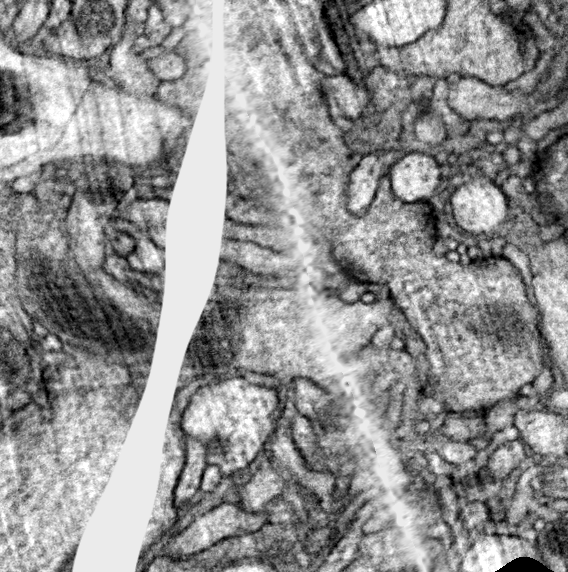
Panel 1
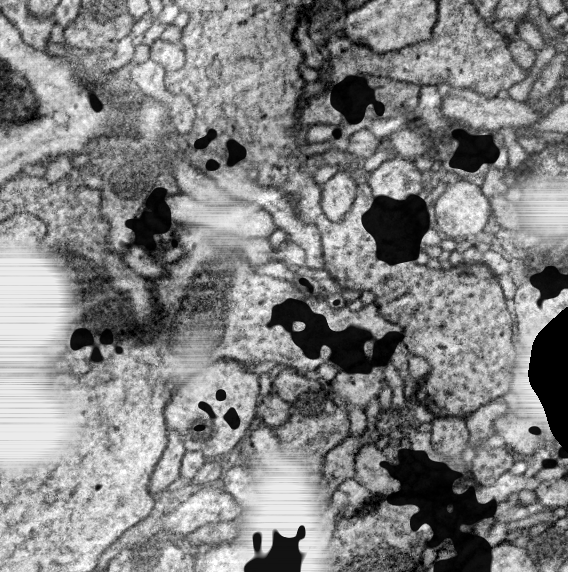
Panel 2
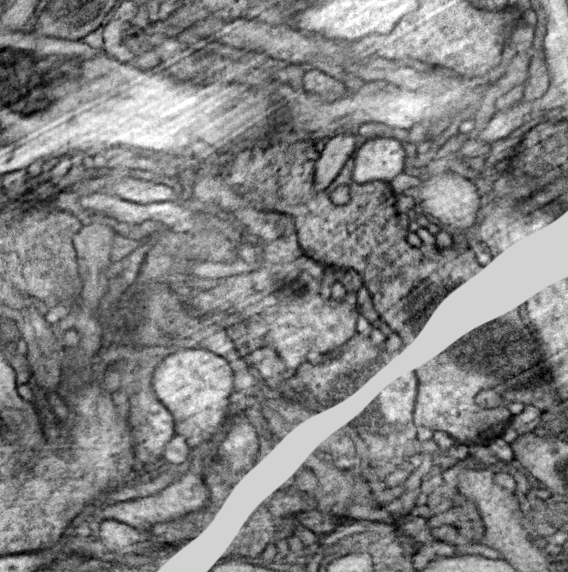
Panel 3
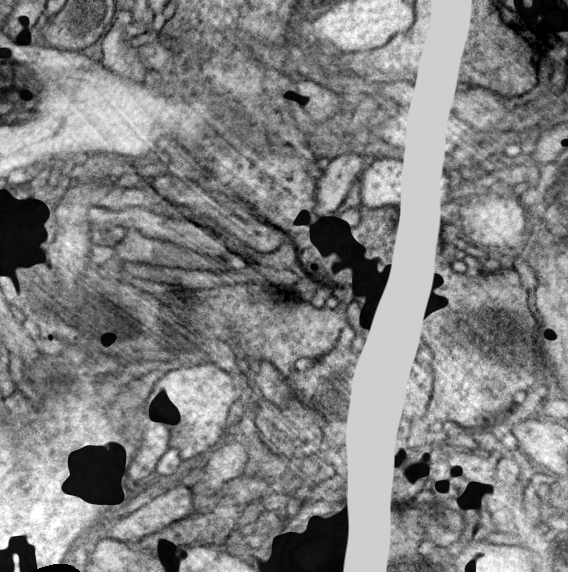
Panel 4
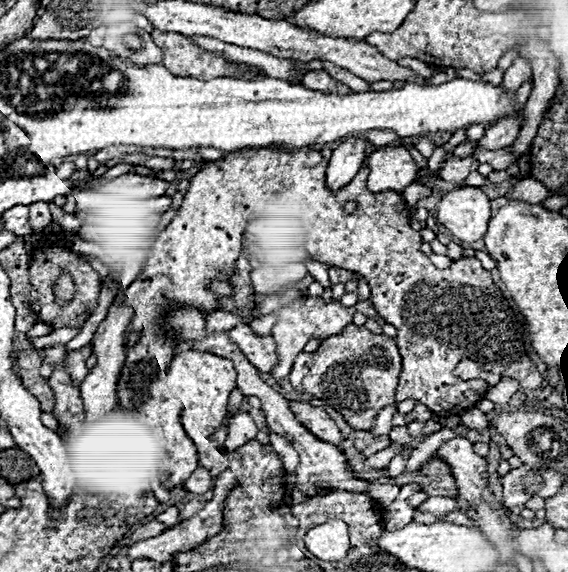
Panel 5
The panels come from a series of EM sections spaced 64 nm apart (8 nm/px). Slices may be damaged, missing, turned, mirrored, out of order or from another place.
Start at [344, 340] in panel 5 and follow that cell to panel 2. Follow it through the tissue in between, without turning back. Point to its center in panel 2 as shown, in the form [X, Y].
[357, 386]

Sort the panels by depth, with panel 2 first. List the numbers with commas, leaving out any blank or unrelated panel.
2, 1, 4, 3, 5

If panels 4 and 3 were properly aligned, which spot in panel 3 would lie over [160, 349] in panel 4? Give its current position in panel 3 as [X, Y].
[161, 335]

